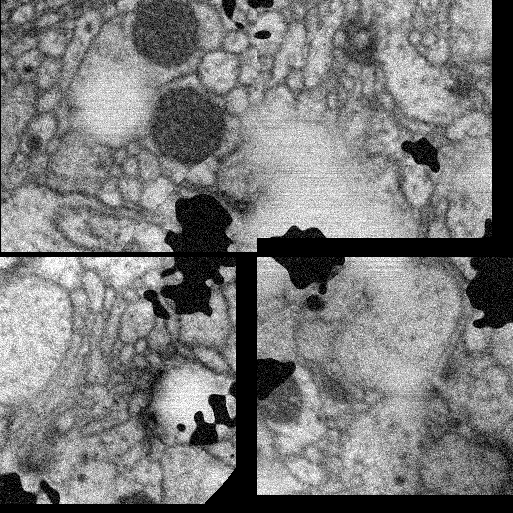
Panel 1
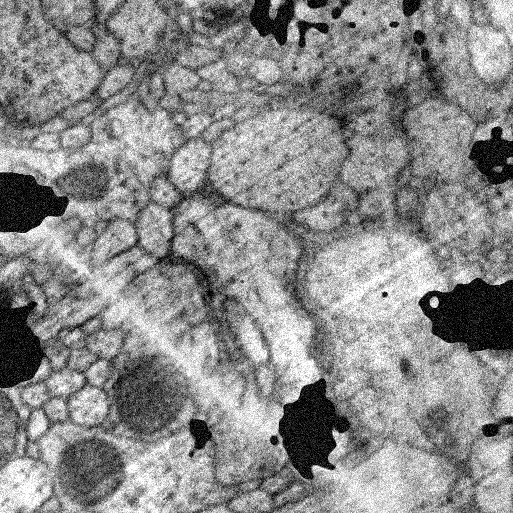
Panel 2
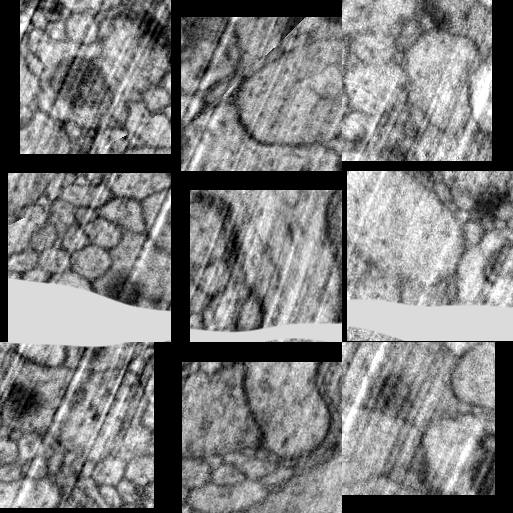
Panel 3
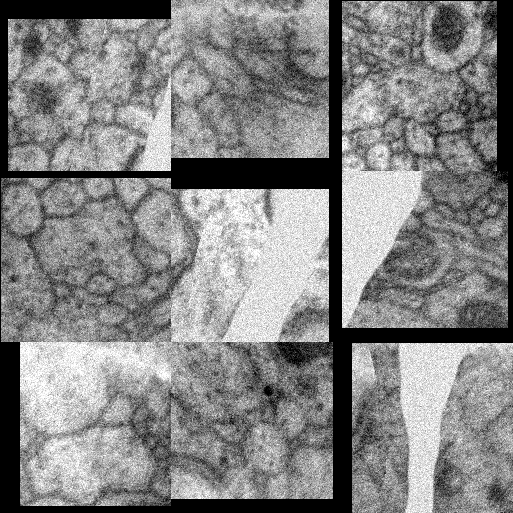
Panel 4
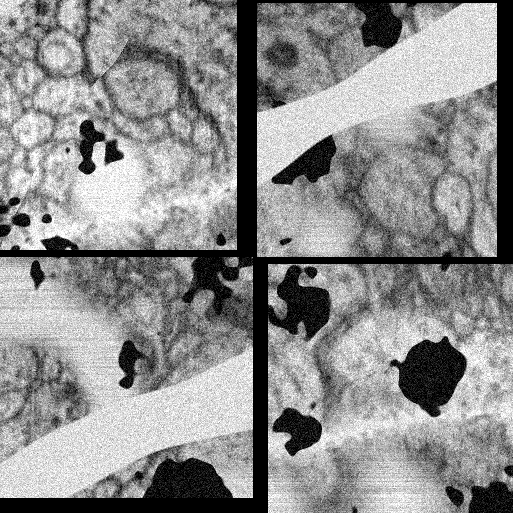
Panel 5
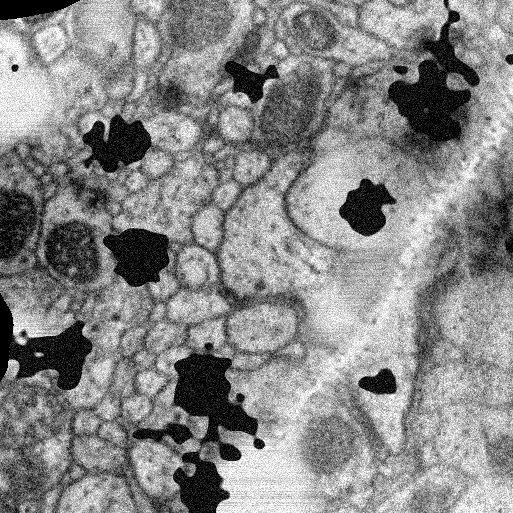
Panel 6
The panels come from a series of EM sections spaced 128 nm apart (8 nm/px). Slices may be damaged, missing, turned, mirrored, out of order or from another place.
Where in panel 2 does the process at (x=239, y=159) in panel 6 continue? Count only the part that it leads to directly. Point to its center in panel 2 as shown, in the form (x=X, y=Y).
(x=190, y=165)

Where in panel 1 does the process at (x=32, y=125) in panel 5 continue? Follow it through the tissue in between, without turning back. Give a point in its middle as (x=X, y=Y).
(x=315, y=70)

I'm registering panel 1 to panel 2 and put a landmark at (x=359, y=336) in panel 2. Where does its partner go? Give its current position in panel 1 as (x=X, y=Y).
(x=367, y=283)

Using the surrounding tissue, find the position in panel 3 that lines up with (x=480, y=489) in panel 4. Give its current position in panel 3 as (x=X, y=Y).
(x=425, y=375)

